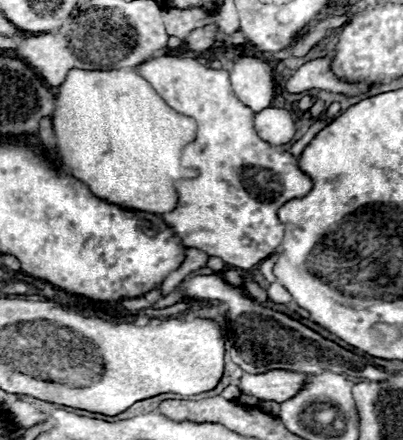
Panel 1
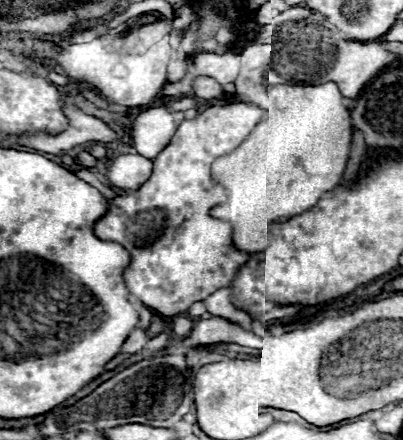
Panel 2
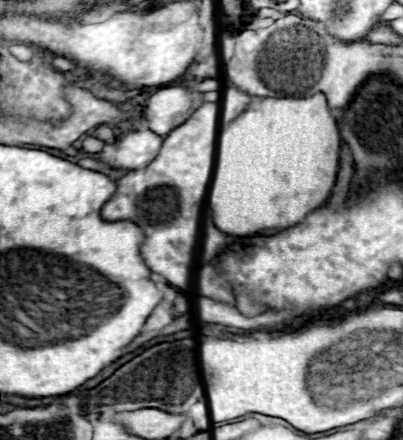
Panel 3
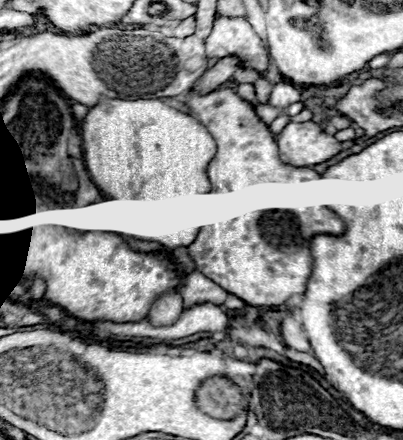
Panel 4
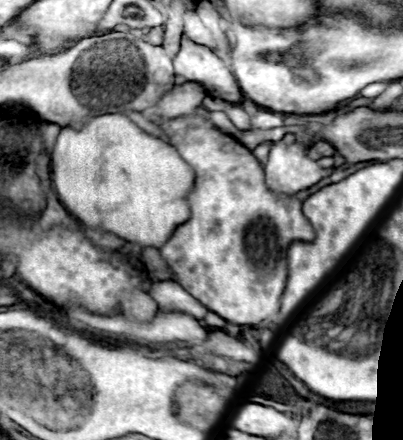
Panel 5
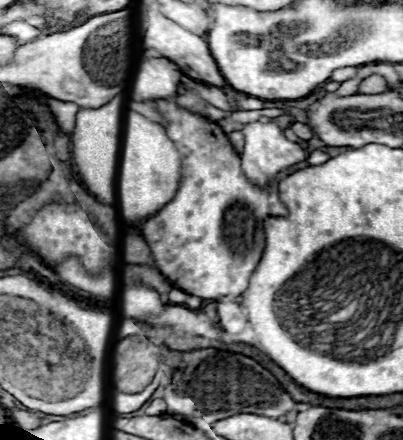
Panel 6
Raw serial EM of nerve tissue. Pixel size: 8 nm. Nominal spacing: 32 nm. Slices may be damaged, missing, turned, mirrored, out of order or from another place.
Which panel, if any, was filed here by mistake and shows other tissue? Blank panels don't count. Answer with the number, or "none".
none

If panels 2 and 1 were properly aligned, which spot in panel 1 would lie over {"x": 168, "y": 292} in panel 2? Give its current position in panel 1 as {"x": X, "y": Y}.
{"x": 245, "y": 247}

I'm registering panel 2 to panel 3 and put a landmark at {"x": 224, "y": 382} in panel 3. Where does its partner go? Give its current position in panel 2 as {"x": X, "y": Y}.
{"x": 236, "y": 401}

